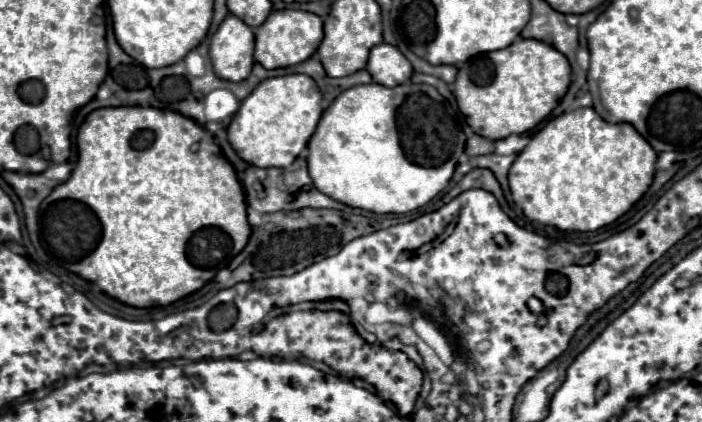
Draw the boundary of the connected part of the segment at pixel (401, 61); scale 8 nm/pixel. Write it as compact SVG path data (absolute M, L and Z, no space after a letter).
M386 42L372 48L366 70L376 84L382 84L386 88L404 84L412 76L412 66L404 58L404 54L396 46L390 46Z

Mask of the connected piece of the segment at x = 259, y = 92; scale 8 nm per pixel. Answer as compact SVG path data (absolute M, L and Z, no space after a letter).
M288 74L262 80L248 98L242 100L240 110L228 126L228 142L236 154L258 168L284 168L296 160L312 136L322 108L322 94L316 82L306 74Z

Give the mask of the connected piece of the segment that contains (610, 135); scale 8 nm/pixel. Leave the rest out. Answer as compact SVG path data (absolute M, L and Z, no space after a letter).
M576 108L548 120L516 156L510 168L510 192L530 220L570 232L592 232L628 212L652 184L654 172L656 152L632 124L610 124L594 108Z

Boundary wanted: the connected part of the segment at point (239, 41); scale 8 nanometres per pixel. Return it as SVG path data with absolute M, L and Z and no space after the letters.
M228 14L210 40L210 58L216 76L244 80L254 66L254 32L238 16Z

